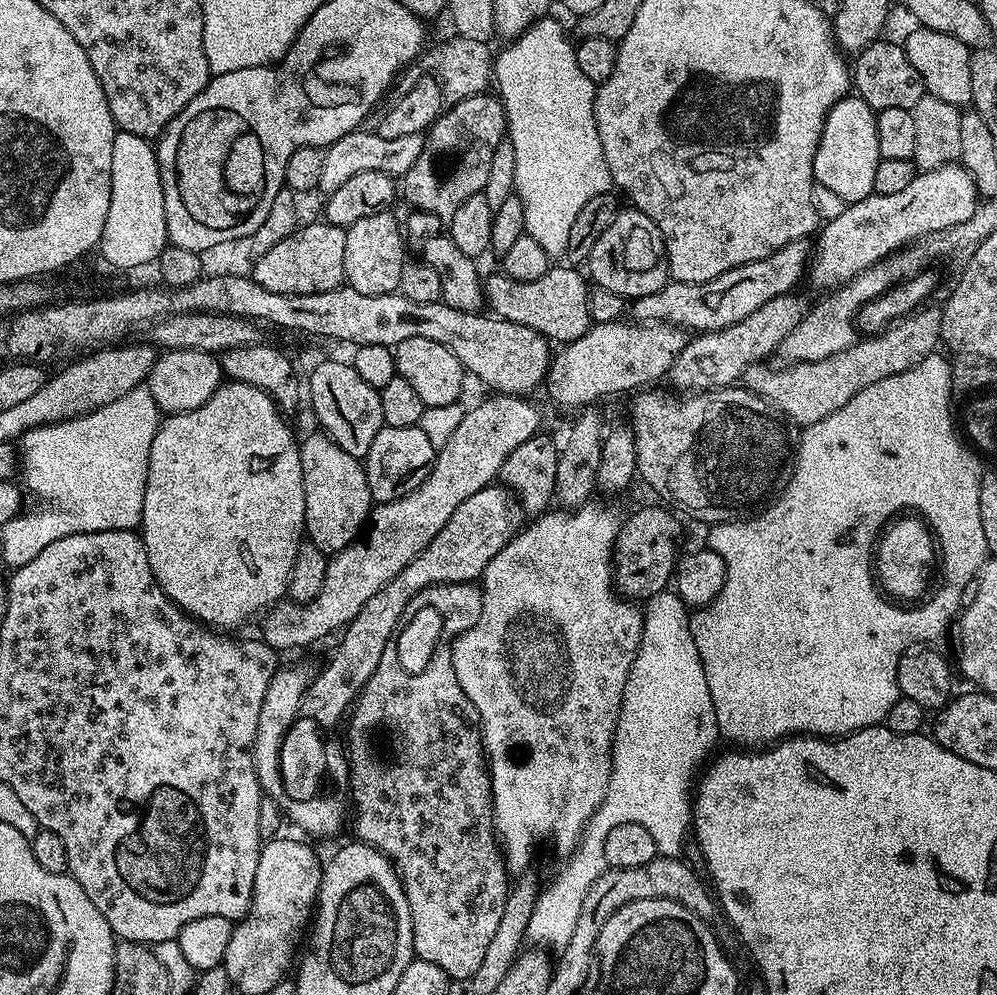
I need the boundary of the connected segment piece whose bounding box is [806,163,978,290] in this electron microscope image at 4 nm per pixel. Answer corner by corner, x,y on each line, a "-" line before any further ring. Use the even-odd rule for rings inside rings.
954,163
932,172
920,172
899,194
873,194
841,207
841,212
825,228
823,225
815,237
806,273
807,283
823,290
838,288
918,238
966,222
974,214
977,203
976,187
970,174
959,163

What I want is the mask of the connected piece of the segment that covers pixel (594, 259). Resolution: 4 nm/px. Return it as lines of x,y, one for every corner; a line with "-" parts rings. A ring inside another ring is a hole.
631,206
625,208
625,212
624,209
617,211
614,222
610,222
610,226
602,230
602,238
594,242
594,250
590,250
586,261
587,275
595,287
610,290
610,294
625,298
654,294
654,290
662,290
670,280
664,239
646,214

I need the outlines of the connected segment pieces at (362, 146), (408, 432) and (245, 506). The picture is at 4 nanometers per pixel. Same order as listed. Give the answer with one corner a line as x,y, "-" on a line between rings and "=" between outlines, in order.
357,130
338,138
324,149
325,165
322,166
322,178
319,191
327,194
338,190
342,182
354,178
354,174
363,174
366,170
385,172
393,178
403,178
418,162
418,154
422,154
424,136
421,134
405,134
402,138
382,138
374,130
=
387,426
380,429
366,457
370,494
376,504
385,504
413,492
430,474
438,449
430,446
430,438
419,426
=
228,380
221,383
212,397
202,402
202,406
198,406
198,410
165,415
159,421
153,445
150,446
149,472
146,478
146,494
142,498
142,518
139,527
146,546
146,554
150,558
150,570
160,589
183,612
187,612
201,624
224,634
235,633
235,628
250,623
256,615
259,617
267,613
273,604
281,603
287,597
290,570
294,570
294,558
306,536
304,530
306,494
302,490
300,445
298,436
292,433
291,426
284,420
287,420
285,413
272,401
270,394
266,394
266,390
246,382

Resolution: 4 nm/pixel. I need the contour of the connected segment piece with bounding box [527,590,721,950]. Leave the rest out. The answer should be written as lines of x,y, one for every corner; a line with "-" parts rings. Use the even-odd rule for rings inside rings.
665,590
651,596
643,605
642,611
642,638
636,651
634,666
628,675
616,733
612,739
612,773
606,798
602,798
598,810
594,810
590,822
586,822
575,852
565,859
568,861
565,862
564,869
557,874
545,892
543,889
537,895
536,905
530,914
527,939
531,943
533,940
536,944
545,944
554,950
564,949
570,942
570,934
574,934
574,926
578,926
578,914
582,914
582,902
586,902
590,886
594,886
594,882
606,870
606,838
610,830
614,830
614,826
646,826
650,838
654,838
654,846
659,855
681,855
684,835
687,832
689,835
690,825
693,823
694,777
713,755
712,747
716,740
721,739
714,714
714,702
710,702
710,686
706,686
706,670
702,670
702,658
698,658
698,646
694,646
694,638
690,634
689,605
675,591

